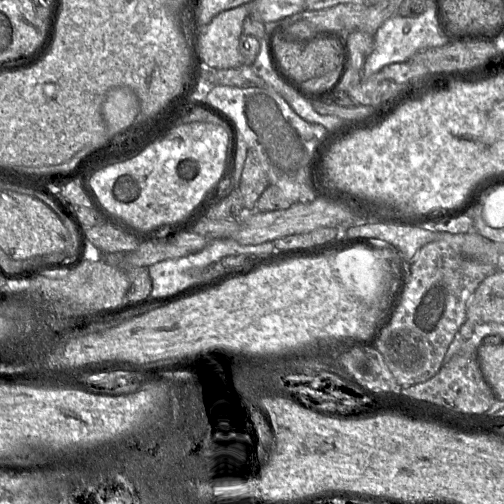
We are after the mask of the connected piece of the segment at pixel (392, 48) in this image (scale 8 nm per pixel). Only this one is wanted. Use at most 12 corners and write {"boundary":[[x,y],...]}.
{"boundary":[[434,4],[392,16],[374,36],[363,80],[448,43]]}

